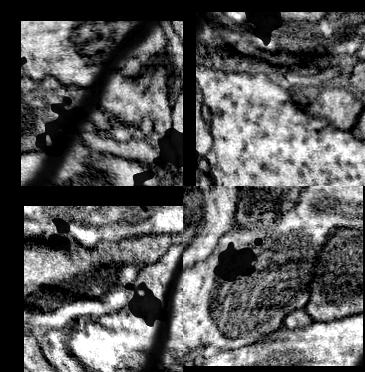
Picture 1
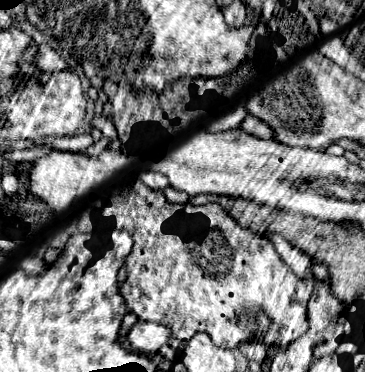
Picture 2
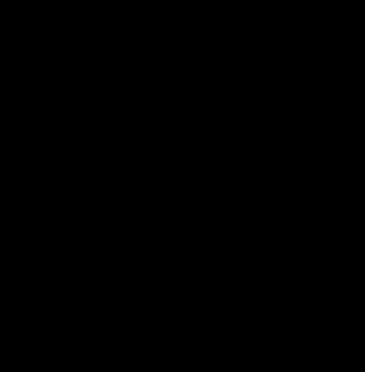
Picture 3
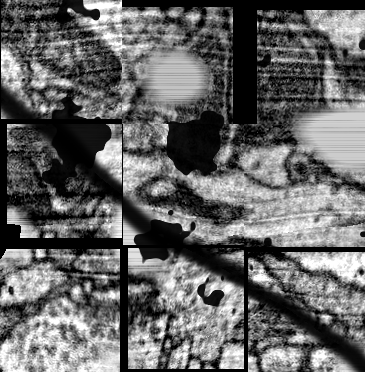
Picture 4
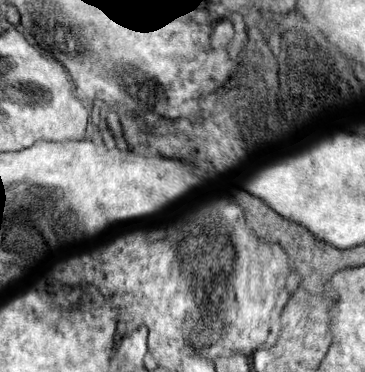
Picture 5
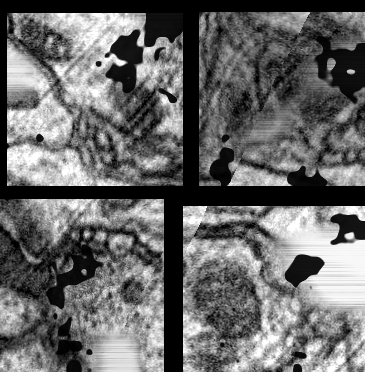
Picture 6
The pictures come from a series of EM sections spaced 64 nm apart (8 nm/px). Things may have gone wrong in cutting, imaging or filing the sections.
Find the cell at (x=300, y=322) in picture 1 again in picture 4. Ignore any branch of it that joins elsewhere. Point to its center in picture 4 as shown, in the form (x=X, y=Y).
(x=265, y=165)

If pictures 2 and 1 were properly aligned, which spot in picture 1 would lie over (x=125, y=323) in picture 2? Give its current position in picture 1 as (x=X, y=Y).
(x=211, y=171)

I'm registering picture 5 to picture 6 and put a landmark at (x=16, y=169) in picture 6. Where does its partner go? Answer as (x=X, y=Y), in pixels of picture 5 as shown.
(x=32, y=172)

